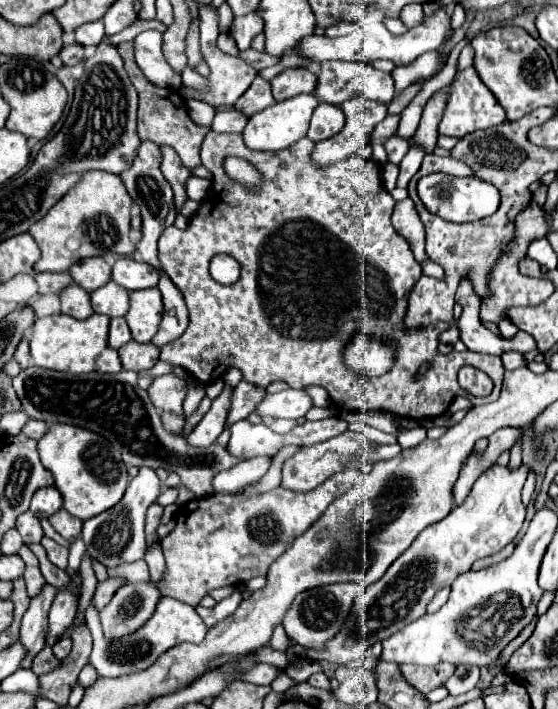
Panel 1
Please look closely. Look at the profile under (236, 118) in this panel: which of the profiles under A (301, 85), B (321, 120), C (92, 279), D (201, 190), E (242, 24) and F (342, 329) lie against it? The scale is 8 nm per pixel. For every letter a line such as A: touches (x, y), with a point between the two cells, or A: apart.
A: apart
B: apart
C: apart
D: apart
E: apart
F: touches (224, 132)

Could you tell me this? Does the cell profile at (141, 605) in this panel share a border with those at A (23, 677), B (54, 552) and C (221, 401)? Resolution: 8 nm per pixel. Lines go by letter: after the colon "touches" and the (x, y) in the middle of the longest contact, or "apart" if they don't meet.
A: apart
B: apart
C: apart

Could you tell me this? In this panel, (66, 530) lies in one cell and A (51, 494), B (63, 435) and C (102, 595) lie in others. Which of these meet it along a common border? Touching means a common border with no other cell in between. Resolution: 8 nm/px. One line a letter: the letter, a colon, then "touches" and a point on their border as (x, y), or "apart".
A: touches (56, 512)
B: touches (72, 514)
C: apart

